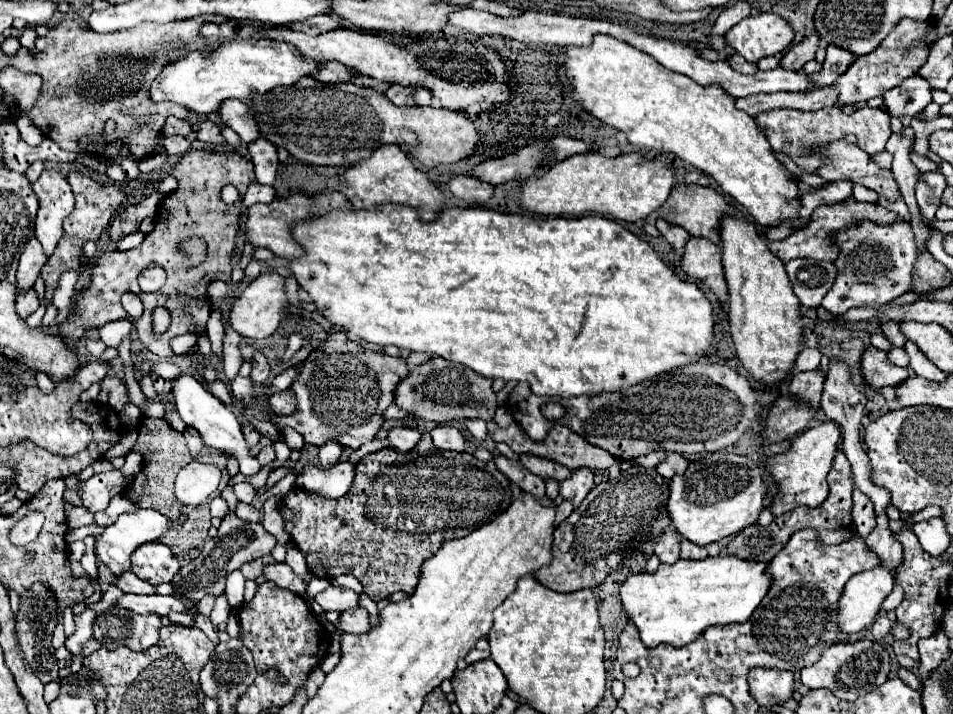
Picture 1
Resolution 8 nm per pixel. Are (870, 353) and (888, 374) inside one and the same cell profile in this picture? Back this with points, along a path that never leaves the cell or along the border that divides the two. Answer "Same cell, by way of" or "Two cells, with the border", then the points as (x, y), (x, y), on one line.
Same cell, by way of (877, 363)

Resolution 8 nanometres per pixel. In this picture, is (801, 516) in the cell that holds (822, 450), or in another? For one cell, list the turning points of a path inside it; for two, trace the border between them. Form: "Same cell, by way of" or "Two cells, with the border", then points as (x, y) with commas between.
Two cells, with the border (775, 516), (779, 517), (786, 514), (796, 507), (816, 508), (824, 503), (829, 495), (827, 476), (833, 467), (834, 457), (840, 449)

